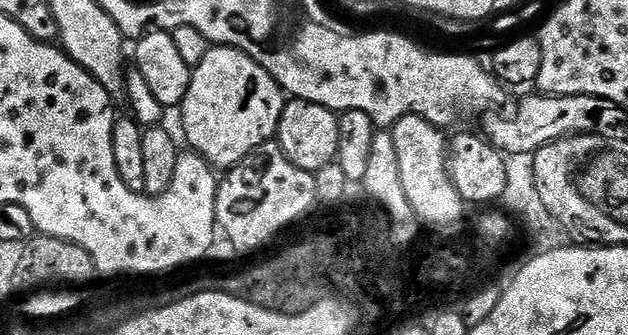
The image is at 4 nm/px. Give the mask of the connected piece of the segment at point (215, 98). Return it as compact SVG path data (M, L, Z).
M219 45L209 46L206 57L202 57L202 61L198 66L192 68L192 80L190 81L190 89L186 93L184 102L178 108L180 119L184 122L184 135L188 138L187 146L191 150L200 154L203 159L212 166L213 169L227 169L229 167L237 167L239 163L254 149L258 149L258 145L269 142L275 136L280 118L282 117L282 109L286 102L286 96L283 89L274 81L274 77L270 77L270 73L266 73L266 69L262 69L262 65L258 65L258 61L254 61L254 57L250 57L246 53L242 53L233 47L221 47Z

